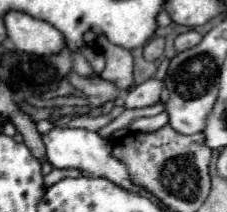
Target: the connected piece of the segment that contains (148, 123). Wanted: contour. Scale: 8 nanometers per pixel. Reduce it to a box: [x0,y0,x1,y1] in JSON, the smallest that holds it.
[129,112,169,132]

